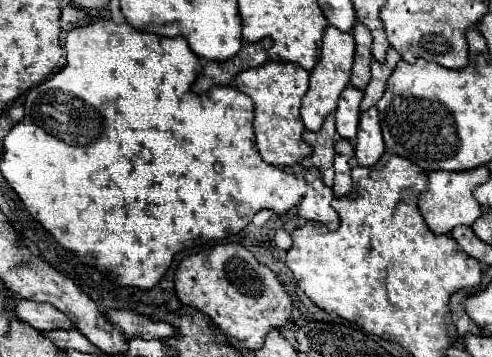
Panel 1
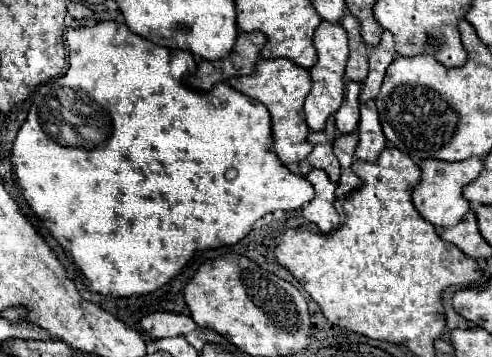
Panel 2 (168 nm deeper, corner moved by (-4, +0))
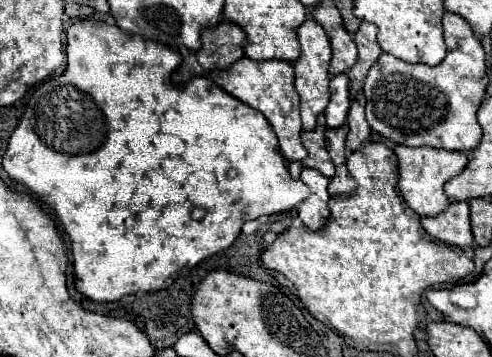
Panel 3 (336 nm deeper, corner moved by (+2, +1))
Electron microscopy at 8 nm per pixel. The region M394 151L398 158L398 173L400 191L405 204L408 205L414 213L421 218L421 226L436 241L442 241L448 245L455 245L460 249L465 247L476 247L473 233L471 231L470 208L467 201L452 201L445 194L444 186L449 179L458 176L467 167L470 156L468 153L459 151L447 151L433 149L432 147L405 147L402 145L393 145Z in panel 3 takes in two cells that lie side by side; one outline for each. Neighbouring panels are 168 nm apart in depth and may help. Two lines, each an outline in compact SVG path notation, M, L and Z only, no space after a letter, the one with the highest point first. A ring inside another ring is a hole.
M393 145L393 148L398 158L398 191L403 196L405 204L417 213L419 218L443 214L452 203L445 194L445 183L461 174L467 167L470 158L468 153L402 145Z
M452 201L443 214L422 217L421 226L436 241L460 249L476 247L471 231L470 208L467 201Z

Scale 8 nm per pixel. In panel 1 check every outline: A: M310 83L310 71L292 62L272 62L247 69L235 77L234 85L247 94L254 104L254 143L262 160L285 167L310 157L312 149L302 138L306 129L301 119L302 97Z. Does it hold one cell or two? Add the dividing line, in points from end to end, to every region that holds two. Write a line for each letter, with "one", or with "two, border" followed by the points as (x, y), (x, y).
A: one

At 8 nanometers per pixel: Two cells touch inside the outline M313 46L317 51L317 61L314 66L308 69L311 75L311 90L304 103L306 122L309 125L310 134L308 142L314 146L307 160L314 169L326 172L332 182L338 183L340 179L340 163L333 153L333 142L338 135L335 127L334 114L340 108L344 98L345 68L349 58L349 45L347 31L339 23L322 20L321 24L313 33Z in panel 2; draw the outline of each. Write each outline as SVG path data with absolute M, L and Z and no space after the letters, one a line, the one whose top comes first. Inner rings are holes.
M322 20L313 33L313 46L317 51L317 61L308 69L311 75L311 90L304 103L304 113L310 131L319 132L325 129L328 118L336 114L344 98L345 68L349 58L347 31L339 23Z
M334 115L326 121L325 129L315 132L310 131L308 142L314 146L307 160L314 169L320 169L326 172L332 182L338 183L340 179L340 163L333 153L333 142L338 135L335 127Z

